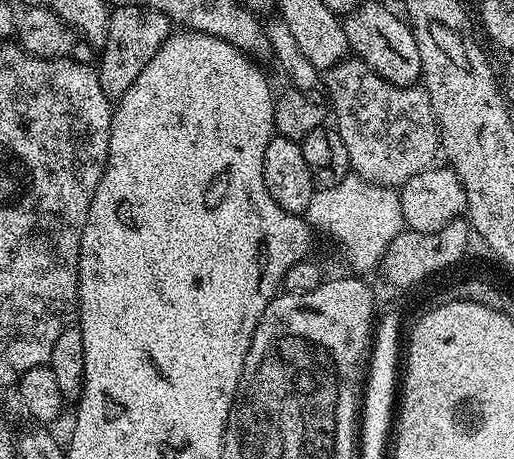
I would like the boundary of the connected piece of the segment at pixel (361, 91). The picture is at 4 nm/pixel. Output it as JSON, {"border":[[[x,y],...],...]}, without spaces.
{"border":[[[345,58],[330,66],[322,76],[323,91],[328,91],[328,100],[332,103],[330,116],[334,121],[336,133],[346,142],[346,154],[350,154],[350,169],[366,182],[383,188],[399,189],[414,174],[433,167],[432,160],[441,151],[440,128],[430,106],[430,94],[419,83],[410,86],[394,86],[386,82],[366,62],[355,58]]]}

